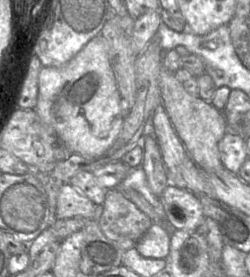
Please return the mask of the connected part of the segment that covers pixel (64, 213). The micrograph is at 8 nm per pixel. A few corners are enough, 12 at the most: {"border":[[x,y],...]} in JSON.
{"border":[[72,185],[61,187],[55,219],[93,219],[97,205]]}

